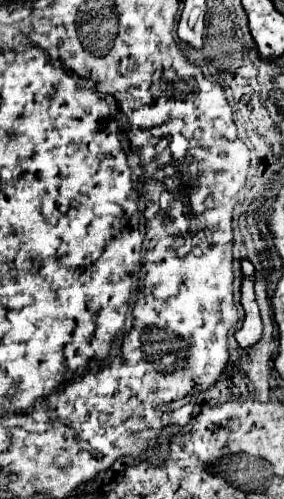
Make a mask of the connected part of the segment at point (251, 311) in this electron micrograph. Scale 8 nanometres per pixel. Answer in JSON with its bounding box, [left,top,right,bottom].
[235,278,263,348]

